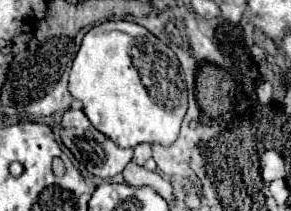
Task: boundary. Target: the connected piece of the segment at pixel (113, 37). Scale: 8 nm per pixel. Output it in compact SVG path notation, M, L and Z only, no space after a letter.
M107 21L107 23L101 23L101 25L97 25L97 27L93 27L93 29L85 35L85 39L83 39L83 43L81 43L81 49L79 49L79 53L77 53L75 61L73 61L71 73L69 73L69 93L71 93L75 99L79 99L79 101L83 103L83 113L87 115L87 119L91 121L91 125L93 125L97 131L101 131L103 135L107 135L117 147L131 147L131 149L133 149L133 147L137 147L137 145L141 145L141 143L149 143L149 145L159 143L159 145L165 145L165 147L167 147L167 145L171 145L171 143L179 137L181 121L183 121L183 117L185 117L185 113L187 113L187 85L185 85L183 69L181 69L181 65L179 65L175 53L173 53L163 41L159 41L155 35L151 35L145 27L141 27L141 25L137 25L137 23L131 23L131 21Z

